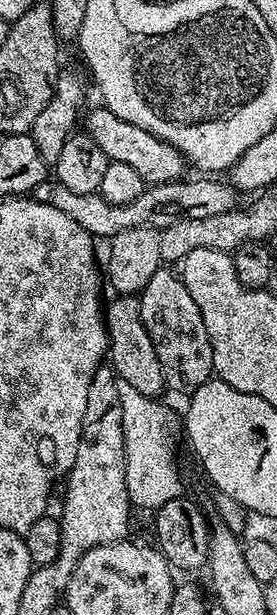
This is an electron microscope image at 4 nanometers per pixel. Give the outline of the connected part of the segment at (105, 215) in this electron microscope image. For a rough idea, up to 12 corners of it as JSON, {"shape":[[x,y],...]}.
{"shape":[[56,178],[33,199],[64,210],[92,237],[233,212],[240,196],[218,178],[151,184],[110,204]]}

